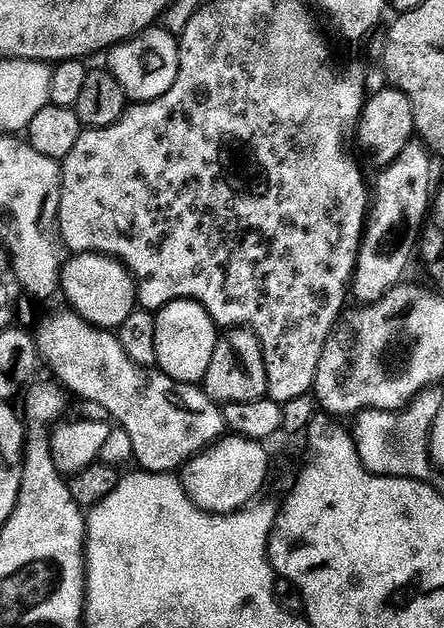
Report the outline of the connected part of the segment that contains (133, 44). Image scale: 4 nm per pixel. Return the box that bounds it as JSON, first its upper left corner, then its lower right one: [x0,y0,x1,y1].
[107,27,180,103]

